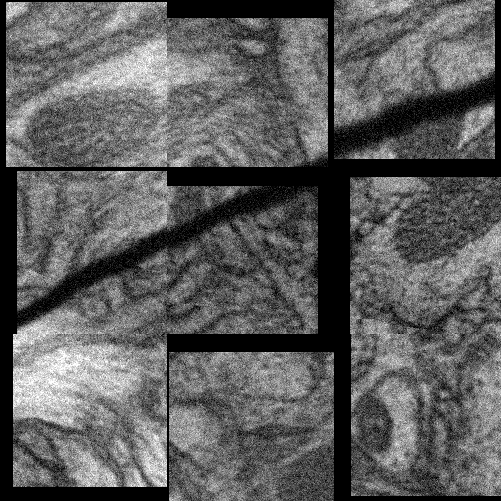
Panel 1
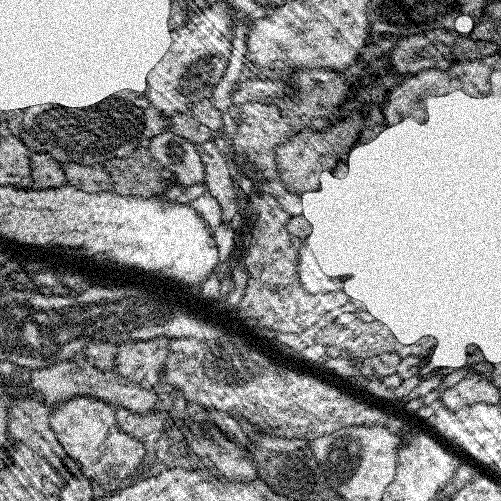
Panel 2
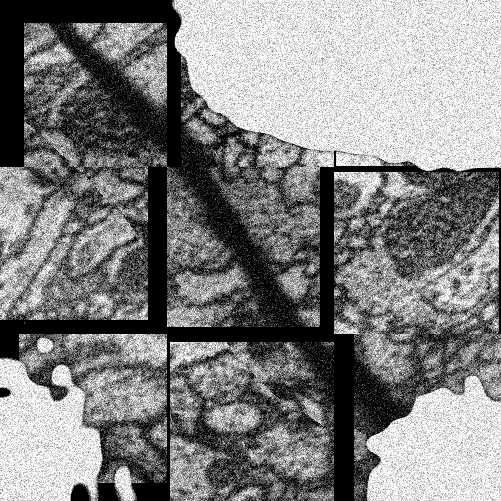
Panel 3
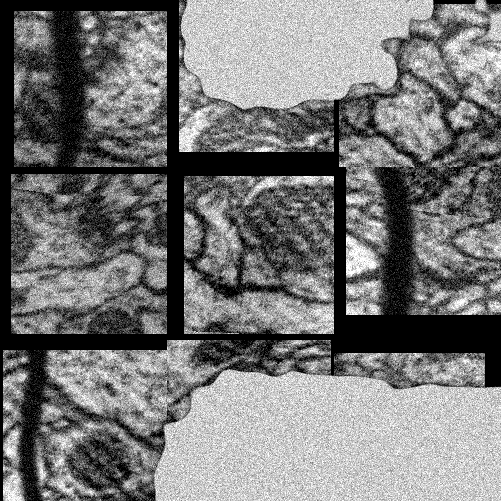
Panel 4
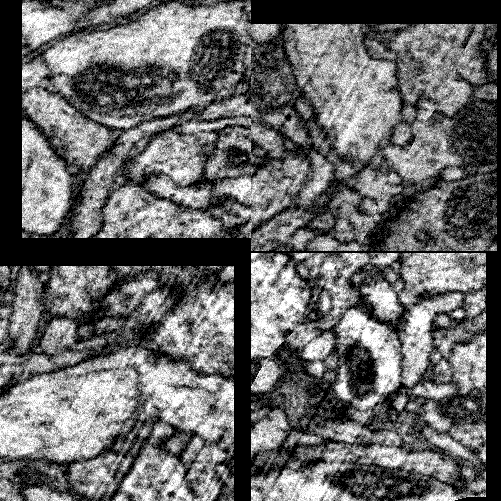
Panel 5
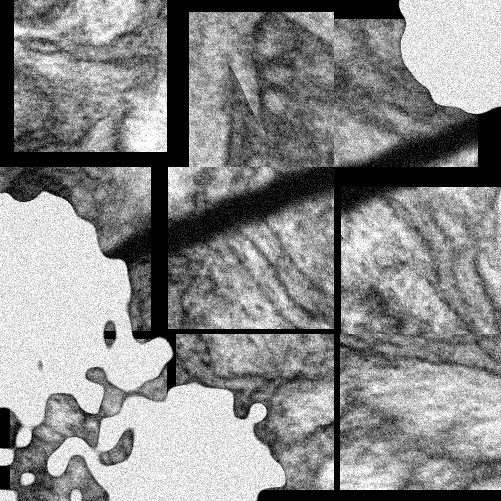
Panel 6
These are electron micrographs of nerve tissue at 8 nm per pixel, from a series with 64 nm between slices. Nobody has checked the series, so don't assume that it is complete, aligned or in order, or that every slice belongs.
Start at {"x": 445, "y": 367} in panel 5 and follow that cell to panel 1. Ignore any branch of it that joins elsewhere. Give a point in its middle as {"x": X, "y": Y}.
{"x": 452, "y": 413}

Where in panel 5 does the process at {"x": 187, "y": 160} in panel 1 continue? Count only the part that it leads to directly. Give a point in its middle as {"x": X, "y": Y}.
{"x": 240, "y": 151}

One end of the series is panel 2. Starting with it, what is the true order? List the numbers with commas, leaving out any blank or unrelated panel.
2, 4, 3, 1, 6, 5

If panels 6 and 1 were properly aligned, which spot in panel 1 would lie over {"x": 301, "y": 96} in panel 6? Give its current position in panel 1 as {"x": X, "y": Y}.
{"x": 230, "y": 60}

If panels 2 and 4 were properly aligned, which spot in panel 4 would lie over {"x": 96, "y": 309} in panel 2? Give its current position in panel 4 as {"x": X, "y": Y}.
{"x": 329, "y": 109}

